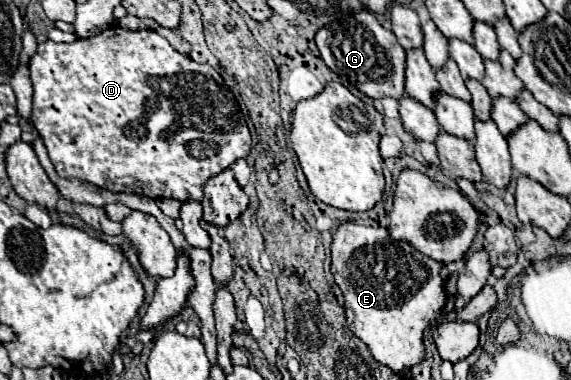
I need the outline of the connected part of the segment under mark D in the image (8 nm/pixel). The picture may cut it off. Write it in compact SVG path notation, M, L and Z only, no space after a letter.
M110 26L106 32L76 40L72 44L58 44L52 40L46 40L38 44L38 52L32 56L30 64L30 80L34 86L34 98L36 104L32 104L32 124L40 132L44 146L48 150L48 156L56 168L56 172L62 178L68 180L82 180L88 184L94 184L98 188L110 190L110 192L132 192L148 198L174 198L180 202L200 202L204 198L202 186L208 178L228 170L236 160L246 158L250 152L250 130L246 126L246 118L240 110L240 106L234 100L234 94L224 84L222 76L208 64L198 64L190 56L176 52L166 38L158 36L154 30L124 30L120 26Z

